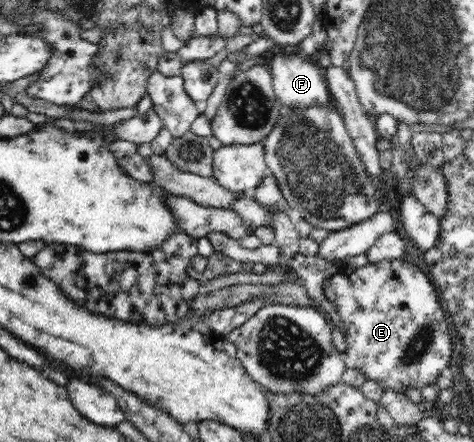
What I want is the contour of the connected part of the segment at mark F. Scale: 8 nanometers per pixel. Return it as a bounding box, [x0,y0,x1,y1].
[267,52,332,106]

